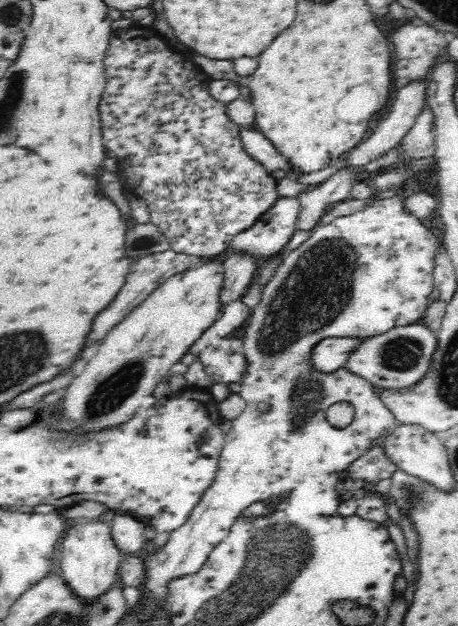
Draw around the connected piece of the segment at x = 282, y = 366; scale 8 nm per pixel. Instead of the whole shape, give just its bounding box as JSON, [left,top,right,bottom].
[142,195,441,609]

